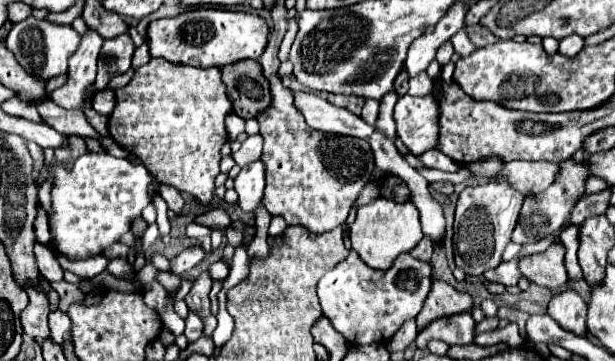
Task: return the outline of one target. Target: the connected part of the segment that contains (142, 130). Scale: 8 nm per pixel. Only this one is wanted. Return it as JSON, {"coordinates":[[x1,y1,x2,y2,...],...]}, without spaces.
{"coordinates":[[151,57,147,65,135,69,129,85,117,89,115,109,109,115,109,135,129,153,139,157,155,181,185,191,201,203,209,203,215,191,213,181,219,175,221,147,227,143,225,119,231,113,233,103,227,95,219,67,201,69,183,63,171,63,163,57]]}

